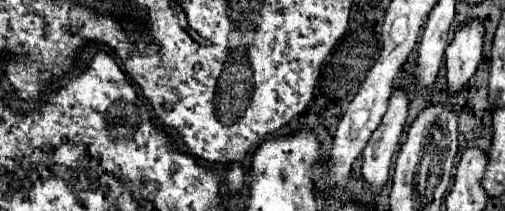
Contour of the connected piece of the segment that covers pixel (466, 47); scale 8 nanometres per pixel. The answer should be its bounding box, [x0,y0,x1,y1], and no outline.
[446,19,482,93]

